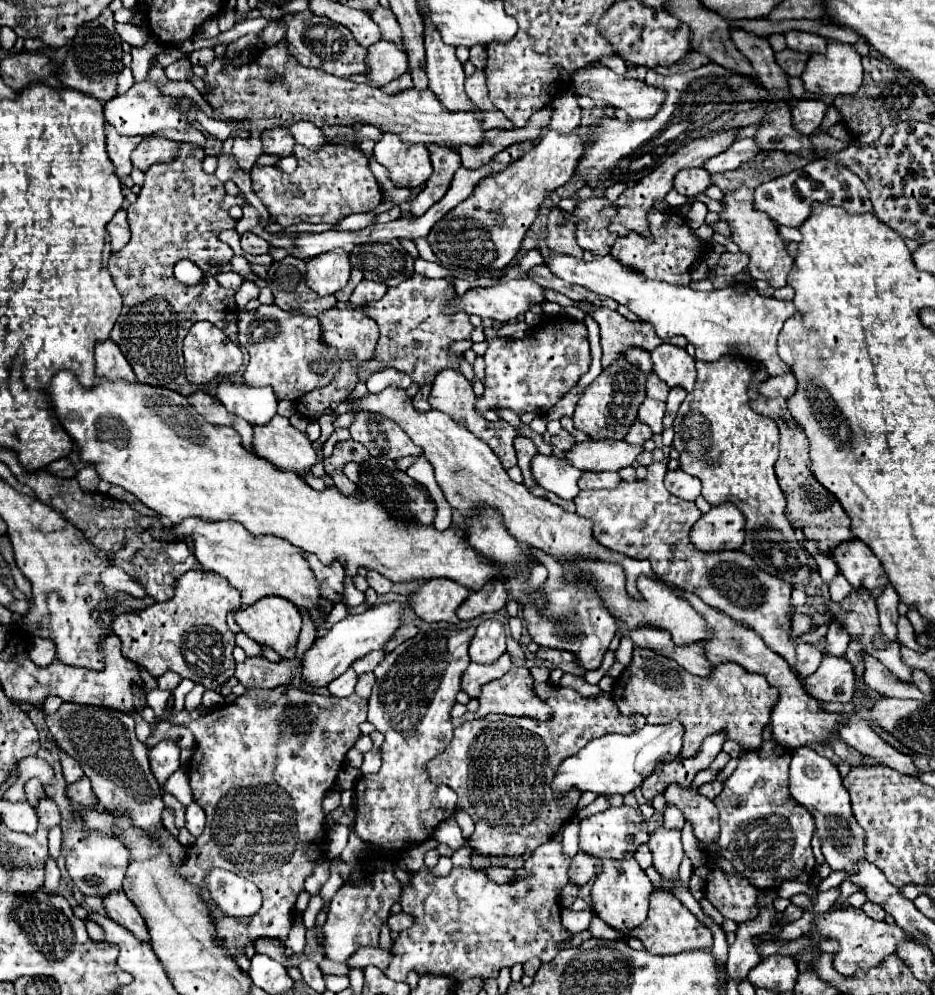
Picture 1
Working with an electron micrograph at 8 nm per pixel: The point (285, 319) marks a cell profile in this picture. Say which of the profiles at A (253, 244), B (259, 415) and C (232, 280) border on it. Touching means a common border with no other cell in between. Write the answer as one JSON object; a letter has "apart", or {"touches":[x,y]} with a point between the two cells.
{"A":"apart","B":{"touches":[262,386]},"C":"apart"}

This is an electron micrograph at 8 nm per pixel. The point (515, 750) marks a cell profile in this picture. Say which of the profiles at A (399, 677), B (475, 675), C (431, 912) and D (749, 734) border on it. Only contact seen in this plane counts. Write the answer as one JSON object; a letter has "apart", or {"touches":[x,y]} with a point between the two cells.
{"A":{"touches":[443,784]},"B":"apart","C":{"touches":[543,843]},"D":{"touches":[626,714]}}

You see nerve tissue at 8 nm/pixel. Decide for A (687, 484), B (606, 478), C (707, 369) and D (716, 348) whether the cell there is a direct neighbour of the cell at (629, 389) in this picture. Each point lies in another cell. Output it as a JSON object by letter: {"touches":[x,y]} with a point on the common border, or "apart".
{"A":"apart","B":"apart","C":"apart","D":"apart"}

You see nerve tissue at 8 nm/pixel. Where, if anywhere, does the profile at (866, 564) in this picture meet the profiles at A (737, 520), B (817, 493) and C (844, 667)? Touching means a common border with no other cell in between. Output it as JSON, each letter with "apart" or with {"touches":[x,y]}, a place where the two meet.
{"A":"apart","B":{"touches":[840,543]},"C":"apart"}

